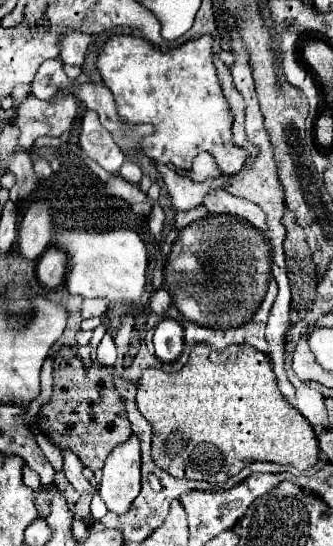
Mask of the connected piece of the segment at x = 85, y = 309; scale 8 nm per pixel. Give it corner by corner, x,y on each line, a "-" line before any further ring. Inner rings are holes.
86,299
82,301
80,305
80,315
82,319
88,319
88,317
102,317
106,313
106,301
104,299

